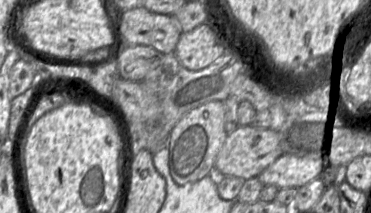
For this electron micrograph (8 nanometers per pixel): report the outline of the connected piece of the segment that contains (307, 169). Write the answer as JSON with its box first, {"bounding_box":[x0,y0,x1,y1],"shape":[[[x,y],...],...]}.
{"bounding_box":[258,153,322,188],"shape":[[[283,153],[258,176],[263,185],[281,188],[299,188],[315,178],[322,169],[322,154],[297,157]]]}

